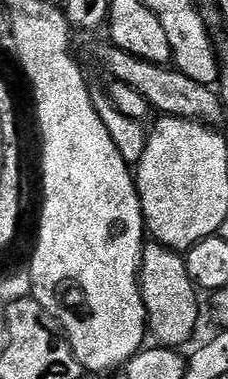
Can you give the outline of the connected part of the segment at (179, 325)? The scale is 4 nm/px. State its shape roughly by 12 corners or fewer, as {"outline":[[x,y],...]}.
{"outline":[[156,241],[141,255],[141,296],[158,344],[197,331],[198,288],[184,258]]}

